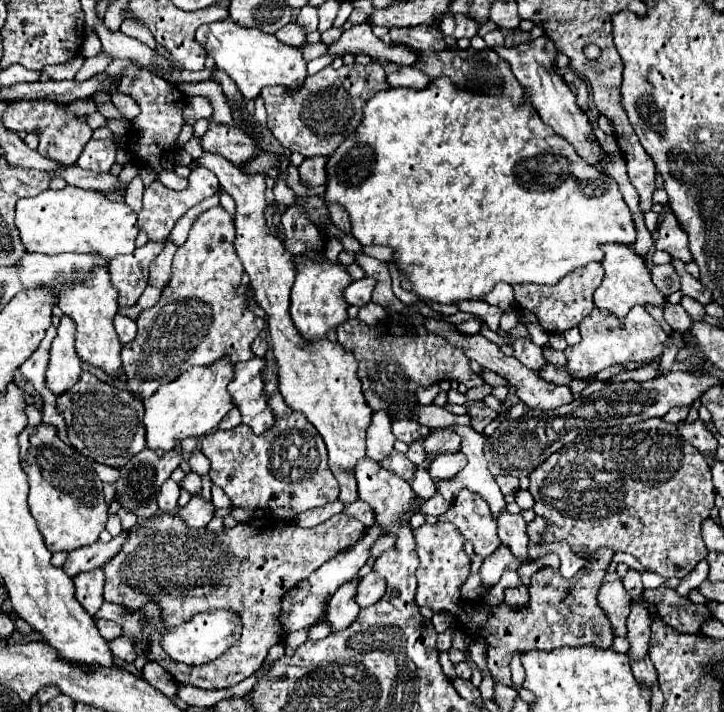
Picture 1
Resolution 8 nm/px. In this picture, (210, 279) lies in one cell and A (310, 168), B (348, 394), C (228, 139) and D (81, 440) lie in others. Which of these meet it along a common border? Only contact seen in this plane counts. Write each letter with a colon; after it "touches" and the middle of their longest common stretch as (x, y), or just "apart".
A: apart
B: touches (234, 247)
C: apart
D: touches (135, 395)

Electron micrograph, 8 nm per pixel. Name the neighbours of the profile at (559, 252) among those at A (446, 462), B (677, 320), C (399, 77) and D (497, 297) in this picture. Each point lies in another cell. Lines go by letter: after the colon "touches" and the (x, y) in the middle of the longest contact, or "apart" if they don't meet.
A: apart
B: apart
C: touches (411, 87)
D: touches (495, 285)

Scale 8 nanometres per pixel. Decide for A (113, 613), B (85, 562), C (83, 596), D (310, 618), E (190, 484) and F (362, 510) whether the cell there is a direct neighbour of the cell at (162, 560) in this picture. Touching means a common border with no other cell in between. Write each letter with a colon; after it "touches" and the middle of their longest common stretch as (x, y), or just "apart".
A: touches (139, 610)
B: touches (117, 552)
C: touches (103, 584)
D: touches (308, 577)
E: apart
F: touches (355, 517)

